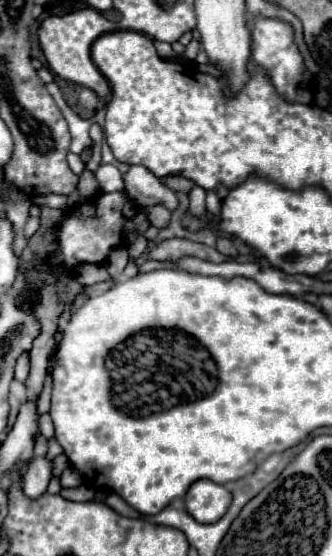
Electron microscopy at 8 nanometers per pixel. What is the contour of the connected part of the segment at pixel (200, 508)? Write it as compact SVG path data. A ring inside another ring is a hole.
M199 479L191 485L191 489L185 495L185 505L199 523L215 523L231 505L233 495L219 483L213 483L211 479Z

